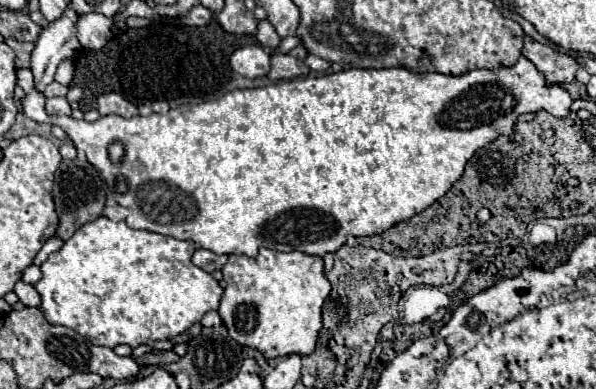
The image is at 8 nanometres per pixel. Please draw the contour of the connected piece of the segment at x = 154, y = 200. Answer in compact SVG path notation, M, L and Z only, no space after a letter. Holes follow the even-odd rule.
M521 56L517 64L507 66L507 68L495 68L495 70L471 70L461 76L445 76L439 72L411 72L407 68L383 68L383 70L363 70L363 68L351 68L351 70L341 70L329 76L301 76L290 80L268 81L263 87L235 89L227 92L225 96L201 104L183 104L177 108L171 108L167 114L151 114L147 118L143 116L133 116L133 118L121 118L117 114L111 116L101 116L97 122L87 122L87 120L75 120L71 116L49 116L45 112L45 96L37 94L33 86L33 74L29 68L17 70L17 84L25 90L25 98L21 100L25 116L33 118L35 122L47 122L61 126L65 134L73 140L75 148L87 156L87 160L101 172L105 178L107 186L111 192L115 190L117 178L125 180L129 190L125 194L113 192L115 200L129 210L127 224L129 228L135 230L147 230L147 232L157 232L157 234L167 234L179 240L191 240L195 248L207 248L215 254L245 254L245 256L257 256L261 246L281 250L281 252L305 252L305 254L317 254L325 256L327 252L337 252L347 236L375 236L397 222L409 220L411 216L423 212L429 204L445 196L445 192L463 176L463 170L467 162L473 158L473 154L483 148L485 144L497 140L497 136L511 136L515 130L517 116L527 114L527 112L539 112L545 110L553 116L565 118L569 114L569 108L573 104L571 94L561 86L561 84L547 84L545 76L537 72L537 66L531 60L525 60ZM113 142L121 142L125 148L125 156L121 158L119 164L113 164L109 160L107 146Z

